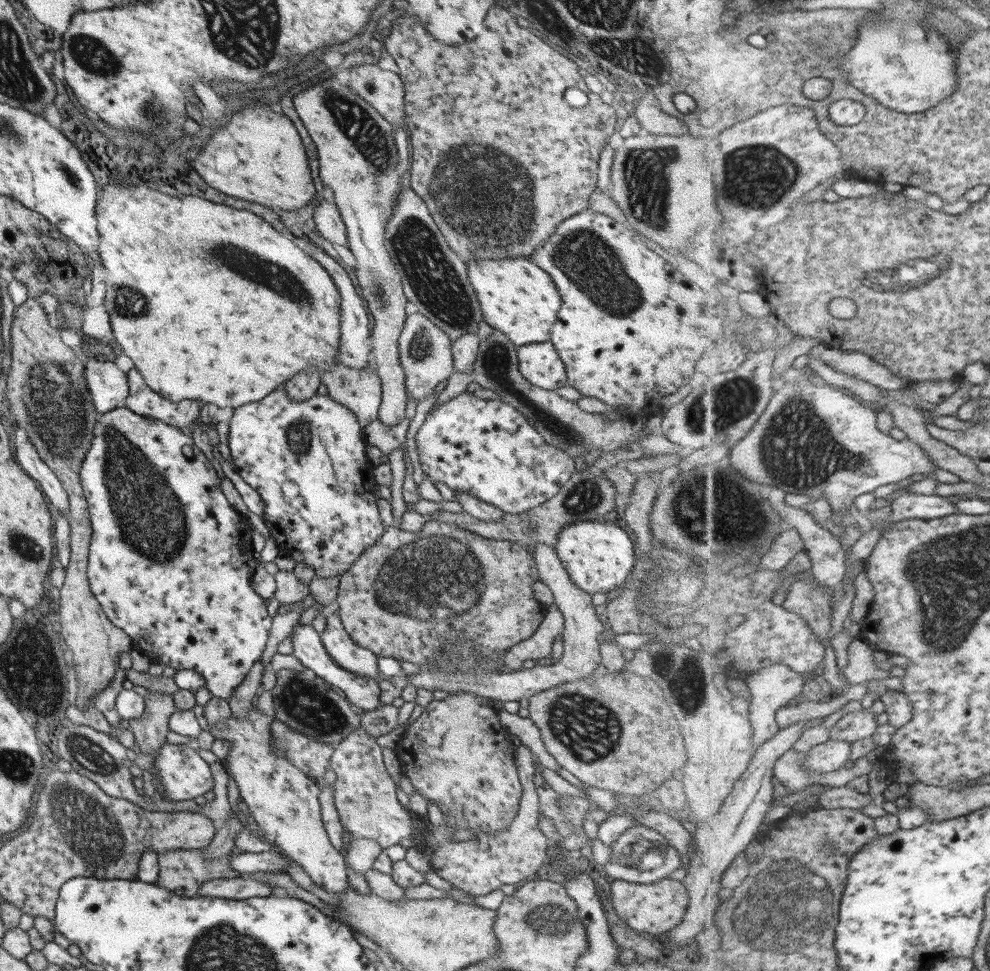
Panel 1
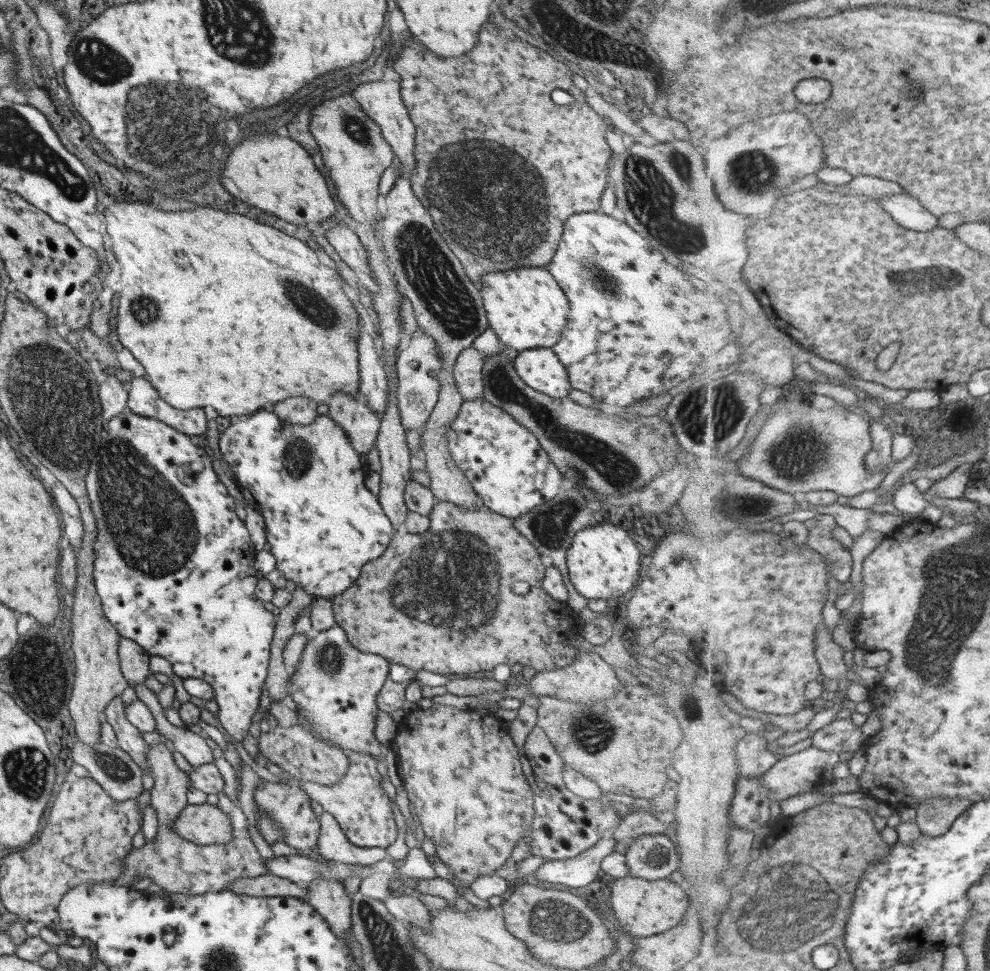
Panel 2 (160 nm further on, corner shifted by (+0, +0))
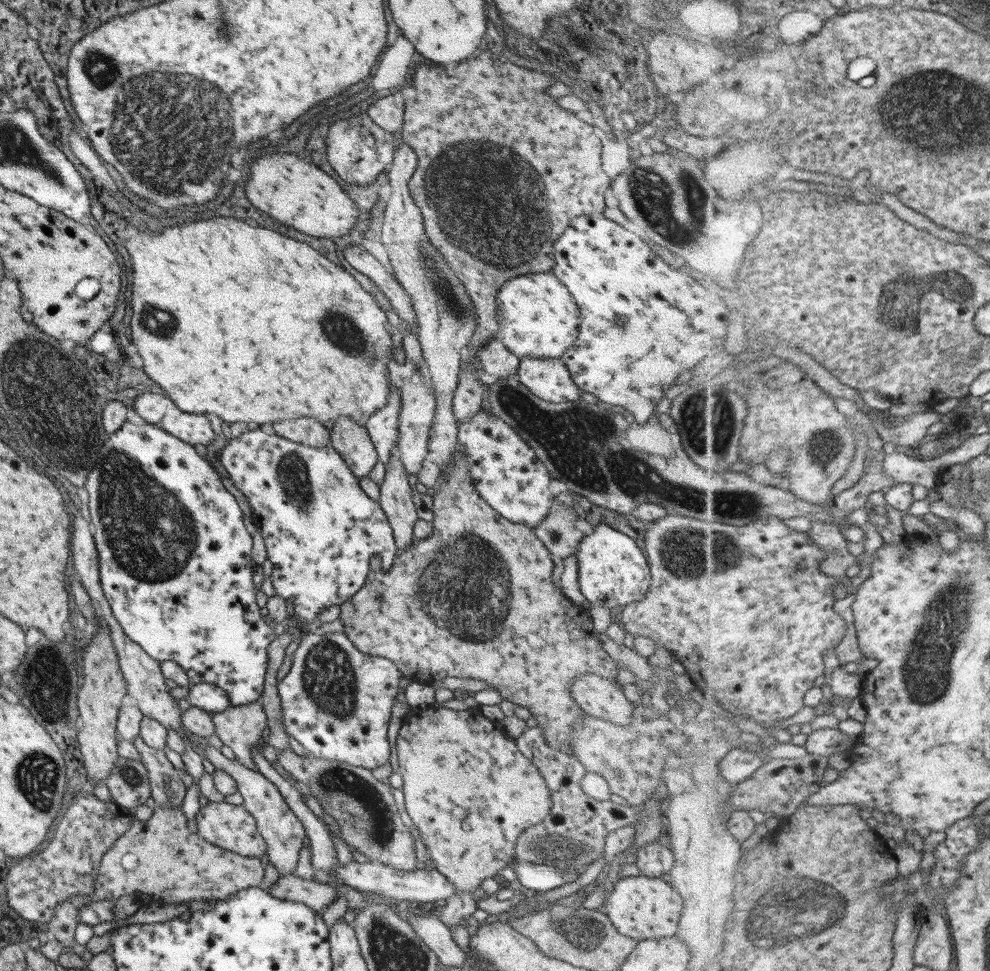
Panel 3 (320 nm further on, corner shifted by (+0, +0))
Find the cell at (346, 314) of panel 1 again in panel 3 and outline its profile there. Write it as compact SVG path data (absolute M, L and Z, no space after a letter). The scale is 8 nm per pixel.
M387 377L386 382L390 388L387 402L381 408L378 408L378 410L374 410L373 414L369 415L365 426L367 434L371 442L373 442L373 447L375 447L376 460L379 460L384 466L388 463L391 451L396 449L396 441L398 440L398 414L400 411L400 398L395 393L396 389L393 385L389 384Z

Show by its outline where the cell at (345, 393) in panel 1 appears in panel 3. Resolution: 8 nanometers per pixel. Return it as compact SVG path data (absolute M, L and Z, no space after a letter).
M343 416L329 430L330 446L335 449L355 478L367 476L375 466L376 453L366 427L357 426L350 418Z

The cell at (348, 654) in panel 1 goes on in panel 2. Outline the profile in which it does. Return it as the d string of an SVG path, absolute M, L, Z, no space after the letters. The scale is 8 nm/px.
M337 624L327 630L316 631L309 636L309 642L301 654L296 670L288 678L286 701L297 711L297 715L311 725L310 732L324 742L334 744L339 750L352 750L352 752L366 752L379 760L384 753L384 747L375 739L373 727L375 726L375 696L379 693L389 671L389 663L377 654L363 653L350 646L344 630Z

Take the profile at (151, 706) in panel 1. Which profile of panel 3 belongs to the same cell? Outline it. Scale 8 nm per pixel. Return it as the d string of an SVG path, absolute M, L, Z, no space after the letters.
M155 804L152 811L148 821L137 821L133 817L129 828L105 851L90 895L68 896L54 908L46 929L68 952L83 951L83 947L74 941L74 931L78 926L78 910L90 902L116 901L134 893L155 894L163 902L197 902L199 899L224 898L238 890L261 884L264 866L258 858L241 856L213 843L207 844L187 829L185 815L179 806L163 808Z

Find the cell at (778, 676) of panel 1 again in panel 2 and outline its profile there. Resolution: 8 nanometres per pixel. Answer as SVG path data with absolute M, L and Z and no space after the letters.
M744 732L736 748L739 778L757 776L760 778L778 760L768 746L767 739L760 734Z

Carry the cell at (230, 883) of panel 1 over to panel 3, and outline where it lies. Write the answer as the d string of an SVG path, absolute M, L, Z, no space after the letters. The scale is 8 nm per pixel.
M293 875L279 877L273 884L270 884L267 892L273 898L300 902L316 913L320 912L322 906L332 904L339 895L339 892L327 883L301 879Z

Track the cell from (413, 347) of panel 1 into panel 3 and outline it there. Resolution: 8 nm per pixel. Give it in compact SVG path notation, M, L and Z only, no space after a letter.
M414 366L413 375L409 381L405 381L400 392L400 411L398 414L398 440L396 441L396 453L407 474L417 474L421 470L421 460L427 453L427 442L432 426L432 418L435 414L435 396L427 393L423 385L423 377L420 369Z

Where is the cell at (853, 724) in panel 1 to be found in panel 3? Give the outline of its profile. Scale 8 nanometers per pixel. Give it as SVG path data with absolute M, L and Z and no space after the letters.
M839 728L812 730L806 737L805 750L807 753L823 756L833 756L851 750L854 743Z

